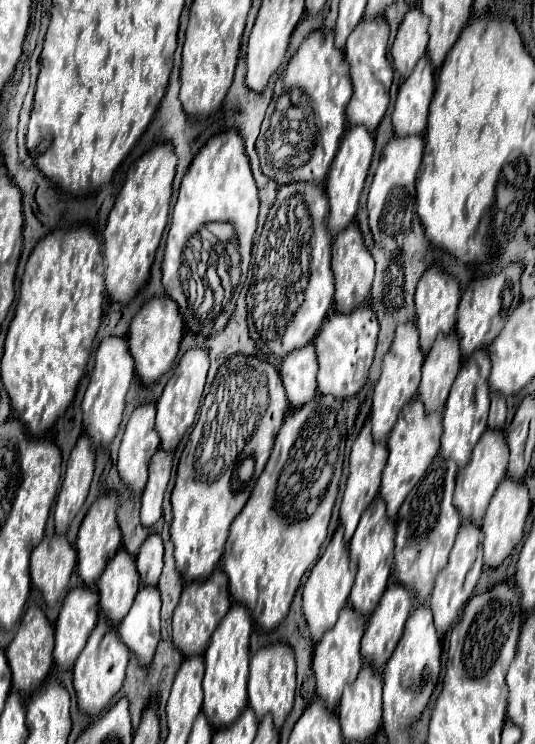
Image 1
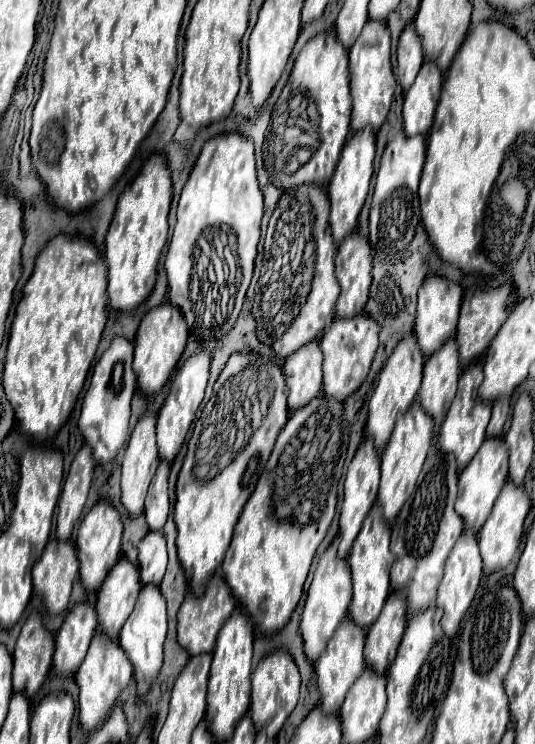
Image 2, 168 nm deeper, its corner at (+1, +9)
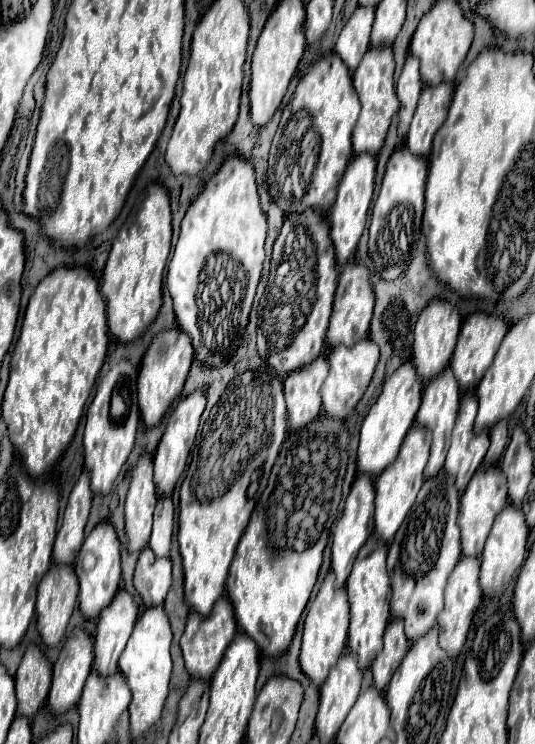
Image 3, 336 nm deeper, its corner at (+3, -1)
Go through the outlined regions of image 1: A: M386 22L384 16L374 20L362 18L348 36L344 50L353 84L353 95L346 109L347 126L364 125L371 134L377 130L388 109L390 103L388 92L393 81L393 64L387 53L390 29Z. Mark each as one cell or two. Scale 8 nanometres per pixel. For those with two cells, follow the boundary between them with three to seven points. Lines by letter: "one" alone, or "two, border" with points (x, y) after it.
A: one

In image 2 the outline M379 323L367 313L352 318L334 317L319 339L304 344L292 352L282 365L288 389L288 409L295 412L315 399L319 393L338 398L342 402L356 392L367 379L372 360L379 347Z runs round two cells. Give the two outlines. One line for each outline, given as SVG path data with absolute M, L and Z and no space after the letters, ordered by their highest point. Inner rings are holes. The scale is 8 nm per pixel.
M367 313L352 318L334 317L320 335L318 342L323 353L322 362L322 393L338 398L342 402L356 392L367 379L372 360L379 347L379 323L375 323Z
M318 339L292 352L282 365L288 389L288 409L295 412L322 391L323 353Z

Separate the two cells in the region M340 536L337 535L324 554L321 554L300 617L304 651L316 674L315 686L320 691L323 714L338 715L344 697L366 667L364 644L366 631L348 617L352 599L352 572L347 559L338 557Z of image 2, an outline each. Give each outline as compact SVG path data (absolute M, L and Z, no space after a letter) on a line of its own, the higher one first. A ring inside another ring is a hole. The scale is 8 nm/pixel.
M337 535L324 554L321 554L309 590L307 602L300 617L300 631L303 636L304 651L308 660L315 663L328 640L338 628L338 624L348 617L348 608L352 599L352 572L347 559L338 557L340 536Z
M345 617L338 628L328 640L318 660L312 663L316 674L315 686L320 691L320 708L323 714L338 715L340 705L343 705L344 697L355 683L357 677L362 674L366 667L364 660L364 644L366 631L353 623L351 617Z

